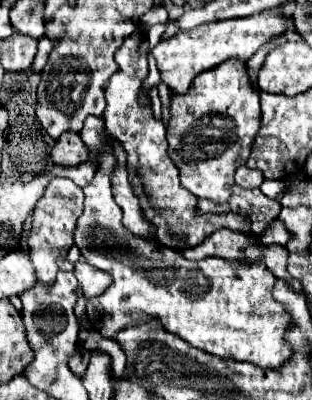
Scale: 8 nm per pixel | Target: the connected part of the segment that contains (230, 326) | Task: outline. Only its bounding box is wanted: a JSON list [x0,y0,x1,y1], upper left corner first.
[75,115,291,369]

